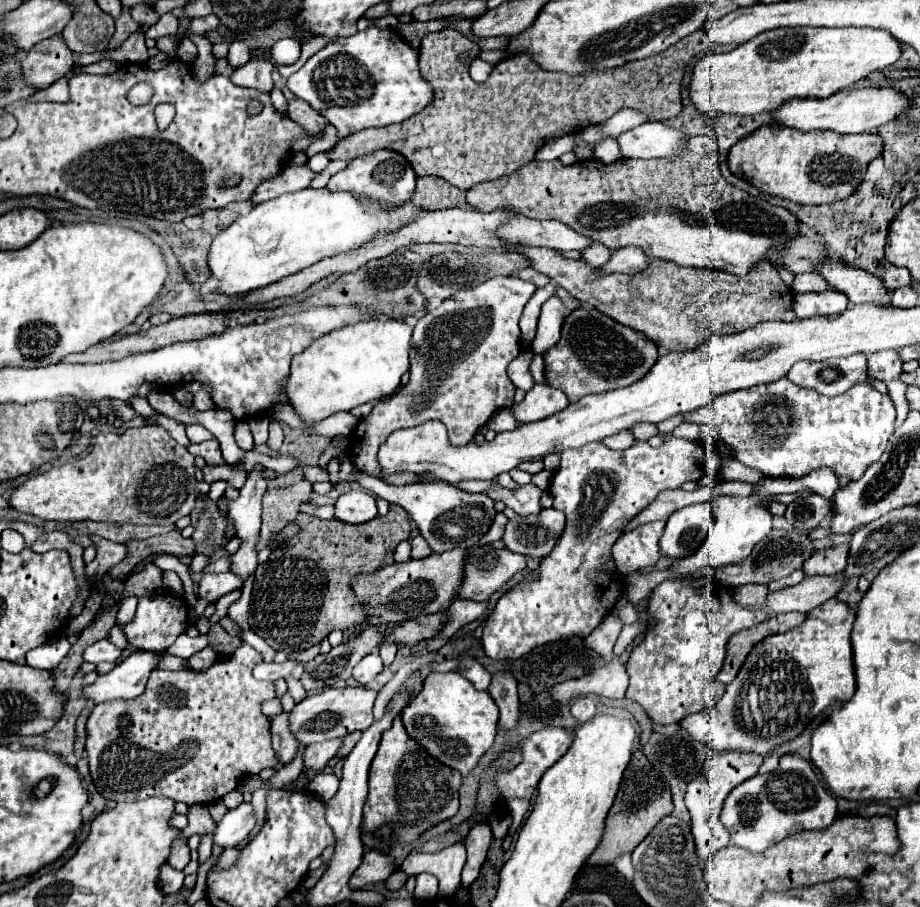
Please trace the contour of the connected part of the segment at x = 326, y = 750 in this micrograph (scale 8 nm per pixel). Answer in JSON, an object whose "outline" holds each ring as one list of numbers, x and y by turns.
{"outline":[[336,738,336,740,326,740,326,742,306,746,306,750,302,754,304,766,312,768,312,770,322,770,326,766,326,762,336,756,340,744,342,744,342,740]]}

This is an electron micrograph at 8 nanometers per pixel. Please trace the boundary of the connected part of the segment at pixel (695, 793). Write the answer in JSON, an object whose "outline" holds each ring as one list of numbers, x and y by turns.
{"outline":[[736,750,716,752,710,758,706,758,706,762,702,765,702,774,688,784,688,788,686,788,686,808,692,816,690,826,692,826,692,834,694,834,694,840,696,840,696,852,698,852,700,864,706,864,706,858,710,858,710,854,728,846,730,834,726,834,726,828,722,826,722,822,718,822,722,802,726,800,728,792,734,789,734,786,738,786,740,782,756,776,760,764,762,764,762,756,756,754,756,752,736,752]]}

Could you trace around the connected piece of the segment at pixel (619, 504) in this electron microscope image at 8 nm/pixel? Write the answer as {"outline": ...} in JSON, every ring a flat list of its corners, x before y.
{"outline":[[676,436,658,448,652,448,646,442,636,442,632,448,616,452,606,448,602,442,592,442,576,450,564,450,560,468,550,482,550,494,554,498,552,508,562,510,566,516,564,532,552,552,542,558,540,566,534,570,536,580,518,584,514,590,510,590,498,600,494,612,484,624,482,648,486,656,496,660,518,660,534,648,550,646,570,636,588,636,614,608,618,596,622,594,620,580,614,580,606,566,606,560,612,558,612,544,622,534,624,526,634,516,638,516,656,498,658,492,668,488,680,488,684,482,694,480,694,470,700,466,702,460,704,448,698,442]]}

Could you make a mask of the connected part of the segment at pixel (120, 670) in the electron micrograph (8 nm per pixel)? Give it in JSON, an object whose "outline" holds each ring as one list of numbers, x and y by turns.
{"outline":[[134,652,116,664,116,668,104,676,98,676,96,684,84,688,84,696,96,704,116,698,138,698,148,682,152,670,156,670,160,654]]}

